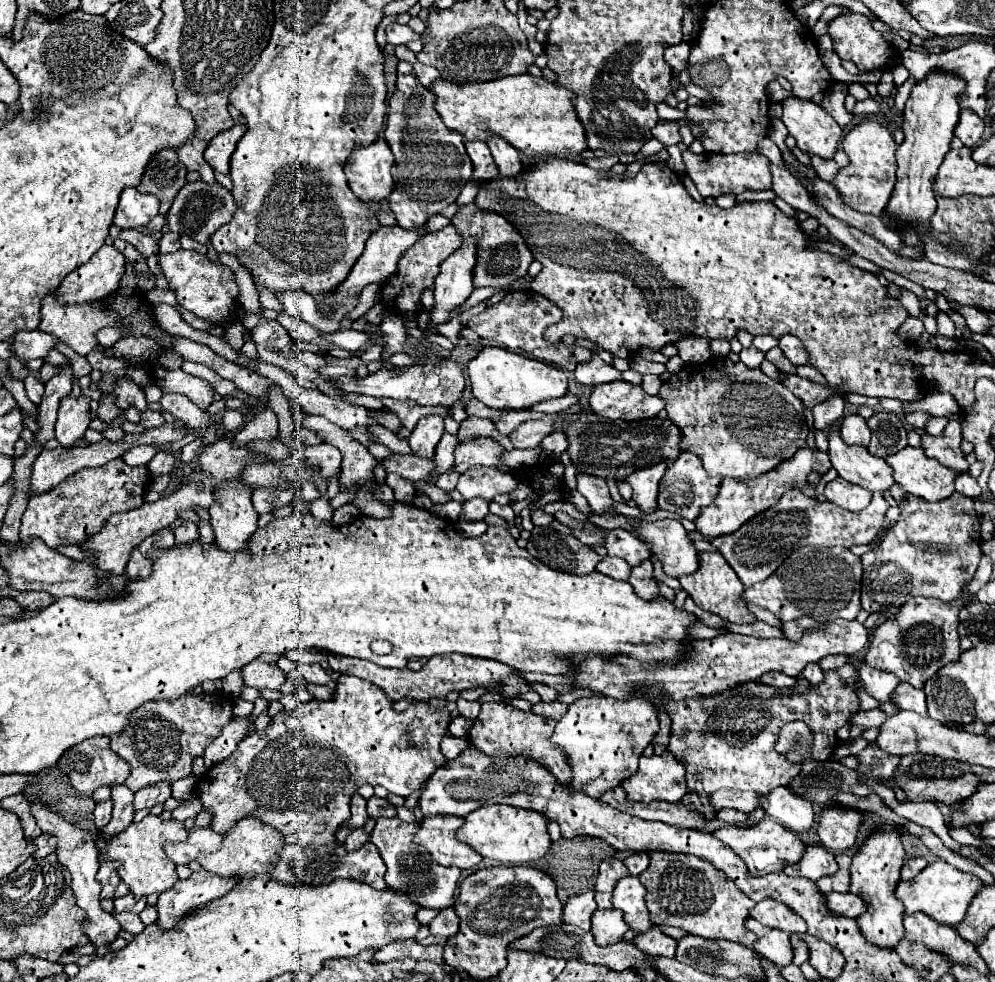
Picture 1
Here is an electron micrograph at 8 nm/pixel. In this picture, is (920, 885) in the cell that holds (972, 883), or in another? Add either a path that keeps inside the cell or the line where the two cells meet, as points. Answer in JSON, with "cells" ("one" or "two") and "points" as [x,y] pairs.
{"cells":"one","points":[[971,886]]}

